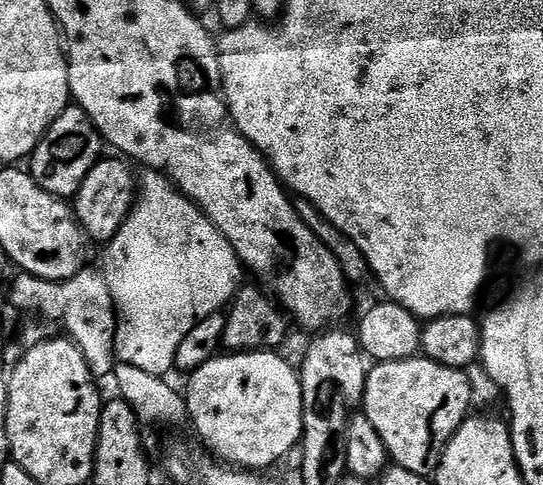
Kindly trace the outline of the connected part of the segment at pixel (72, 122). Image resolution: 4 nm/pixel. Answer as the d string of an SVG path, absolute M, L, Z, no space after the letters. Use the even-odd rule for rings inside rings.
M66 108L44 134L28 160L28 171L35 182L48 194L59 198L73 198L80 190L80 182L88 178L88 170L96 166L103 155L104 141L98 127L91 122L83 108Z

